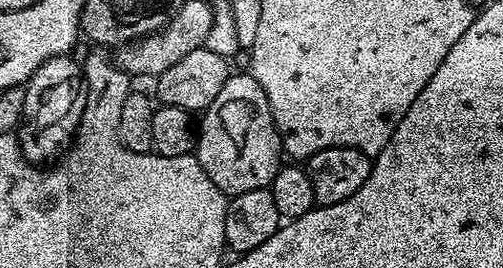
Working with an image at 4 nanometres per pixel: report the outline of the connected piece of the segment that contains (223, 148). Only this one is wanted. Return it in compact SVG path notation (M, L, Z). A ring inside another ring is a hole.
M249 72L231 75L220 87L220 95L201 114L196 160L204 167L208 179L227 195L267 188L283 168L282 140L268 107L268 95L264 95L260 83Z

